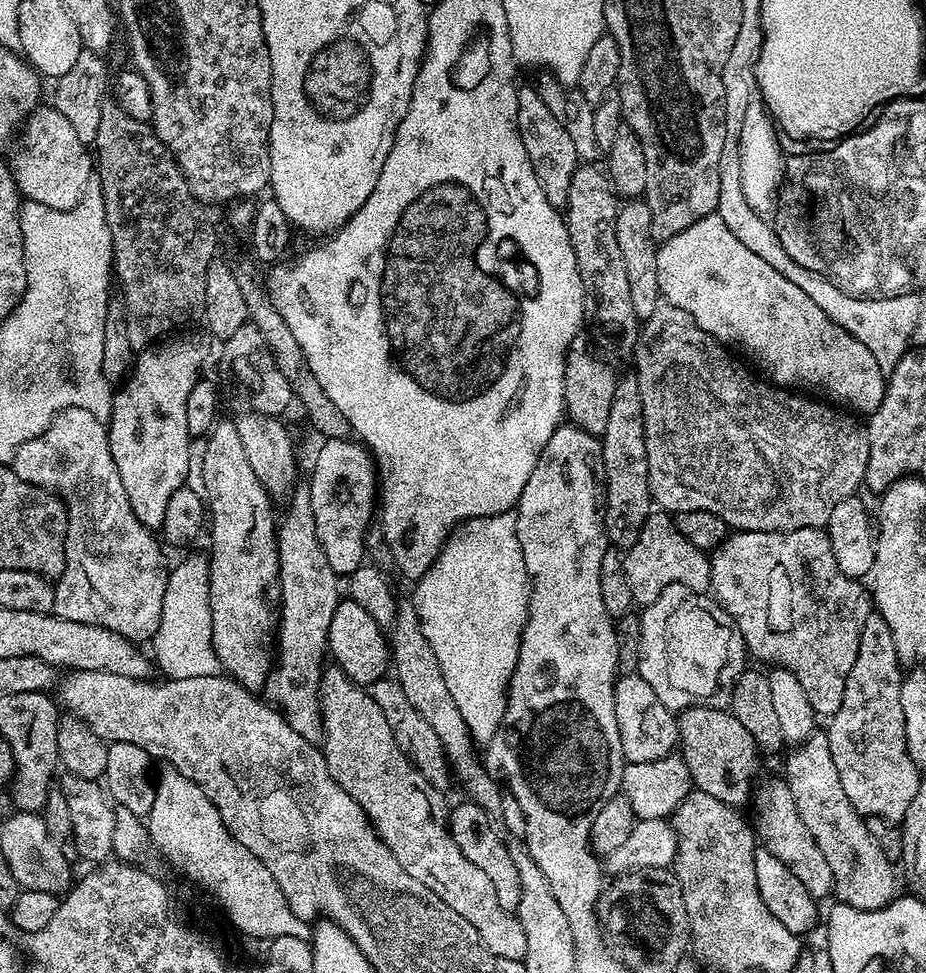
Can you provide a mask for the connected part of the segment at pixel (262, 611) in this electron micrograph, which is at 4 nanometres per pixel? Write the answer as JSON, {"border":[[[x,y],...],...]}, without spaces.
{"border":[[[217,419],[211,425],[210,433],[207,437],[208,445],[206,446],[206,456],[204,464],[204,480],[206,493],[206,512],[210,517],[210,532],[212,528],[212,552],[210,551],[210,559],[208,562],[208,585],[210,586],[210,610],[212,611],[212,645],[214,646],[214,654],[218,658],[221,669],[233,680],[237,680],[243,688],[249,690],[260,690],[264,683],[269,683],[270,673],[274,668],[274,656],[268,653],[268,644],[264,641],[264,632],[273,631],[274,628],[274,608],[268,605],[268,587],[273,587],[274,581],[277,579],[280,570],[280,551],[276,549],[276,529],[278,527],[277,517],[272,517],[273,499],[270,497],[267,489],[259,482],[254,475],[253,467],[249,465],[249,460],[245,457],[245,451],[241,445],[241,439],[238,438],[238,430],[236,429],[235,419],[223,420]]]}

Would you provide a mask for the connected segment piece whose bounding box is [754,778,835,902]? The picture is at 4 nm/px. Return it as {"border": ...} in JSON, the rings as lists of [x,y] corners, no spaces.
{"border":[[[777,778],[762,784],[754,792],[754,805],[756,804],[754,831],[757,837],[762,841],[762,846],[770,850],[770,854],[774,854],[774,858],[782,858],[782,862],[790,866],[790,870],[798,877],[798,882],[802,882],[802,886],[810,890],[810,894],[817,902],[824,902],[827,896],[833,895],[834,874],[826,862],[826,854],[818,850],[814,834],[808,829],[806,822],[802,822],[802,814],[798,814],[798,806],[790,794],[788,781]]]}

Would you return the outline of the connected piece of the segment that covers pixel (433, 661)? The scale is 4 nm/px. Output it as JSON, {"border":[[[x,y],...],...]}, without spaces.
{"border":[[[400,602],[396,606],[396,619],[390,625],[390,664],[394,669],[394,678],[402,686],[406,698],[427,724],[438,734],[438,742],[442,742],[444,753],[450,765],[450,771],[457,781],[468,784],[471,803],[496,814],[500,808],[501,785],[492,781],[489,769],[476,757],[477,741],[472,739],[470,730],[462,718],[454,697],[446,686],[446,678],[442,678],[442,666],[438,666],[438,658],[434,658],[434,646],[426,642],[426,634],[422,634],[420,619],[416,606],[411,602]]]}

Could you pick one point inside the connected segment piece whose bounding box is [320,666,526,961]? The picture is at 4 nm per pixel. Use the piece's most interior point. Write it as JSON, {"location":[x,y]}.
{"location":[410,818]}

